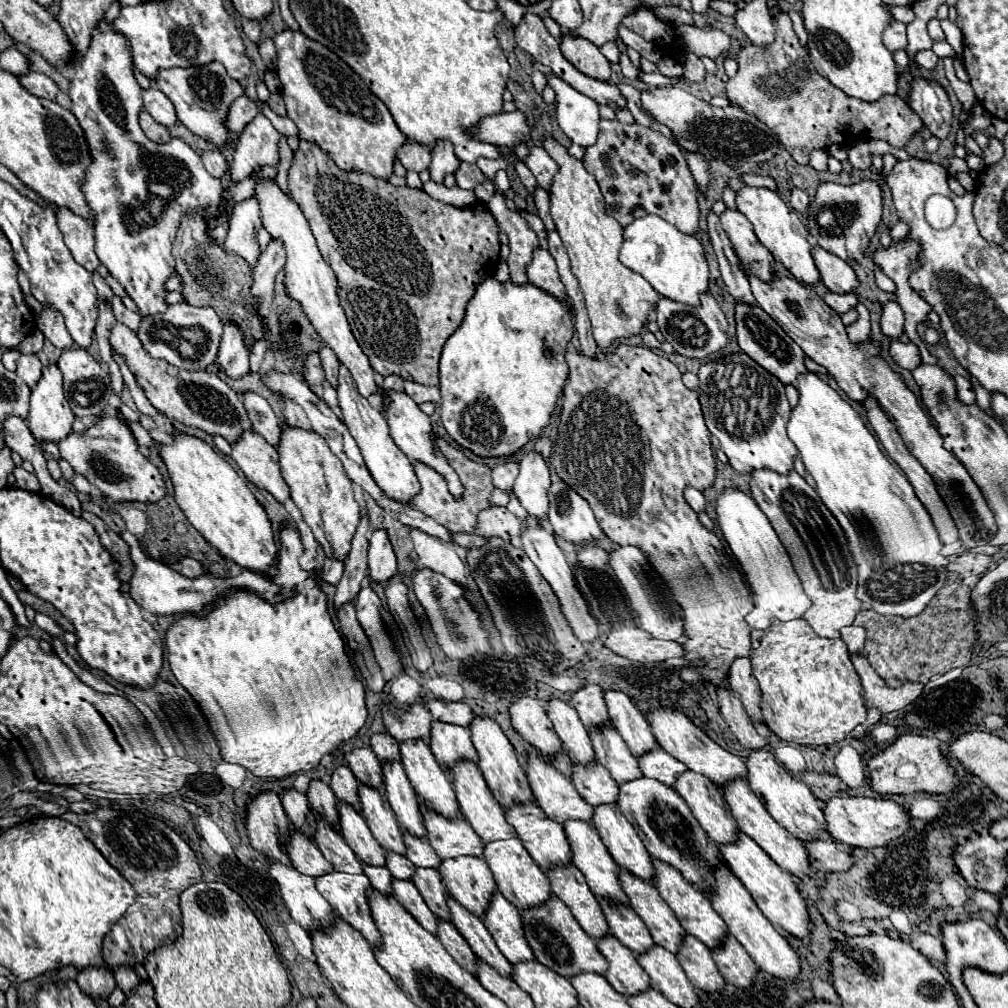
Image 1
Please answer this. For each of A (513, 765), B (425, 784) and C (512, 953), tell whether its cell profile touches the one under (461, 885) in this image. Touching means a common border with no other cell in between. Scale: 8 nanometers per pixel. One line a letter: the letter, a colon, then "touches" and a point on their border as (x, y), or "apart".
A: apart
B: apart
C: touches (488, 903)

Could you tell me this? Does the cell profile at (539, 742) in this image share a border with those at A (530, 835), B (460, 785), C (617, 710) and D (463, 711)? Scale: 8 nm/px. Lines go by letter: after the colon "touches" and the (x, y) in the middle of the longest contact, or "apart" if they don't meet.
A: apart
B: apart
C: apart
D: apart

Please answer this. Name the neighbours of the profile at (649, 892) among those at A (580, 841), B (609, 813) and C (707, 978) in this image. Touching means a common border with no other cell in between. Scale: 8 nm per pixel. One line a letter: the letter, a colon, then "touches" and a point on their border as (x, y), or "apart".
A: touches (621, 886)
B: touches (634, 874)
C: touches (680, 943)

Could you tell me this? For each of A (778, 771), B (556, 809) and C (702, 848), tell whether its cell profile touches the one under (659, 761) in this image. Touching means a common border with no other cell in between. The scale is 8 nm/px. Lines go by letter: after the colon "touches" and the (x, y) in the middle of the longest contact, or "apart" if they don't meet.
A: apart
B: apart
C: touches (658, 780)

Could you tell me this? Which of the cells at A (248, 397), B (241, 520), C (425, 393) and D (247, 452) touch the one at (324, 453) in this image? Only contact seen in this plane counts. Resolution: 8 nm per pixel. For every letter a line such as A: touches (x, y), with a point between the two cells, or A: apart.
A: touches (279, 437)
B: apart
C: apart
D: touches (281, 473)

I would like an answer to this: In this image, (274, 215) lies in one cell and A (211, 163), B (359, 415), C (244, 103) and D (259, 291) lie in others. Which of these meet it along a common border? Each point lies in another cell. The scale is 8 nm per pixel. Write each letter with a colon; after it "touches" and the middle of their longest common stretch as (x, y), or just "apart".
A: apart
B: touches (354, 380)
C: apart
D: touches (284, 250)

